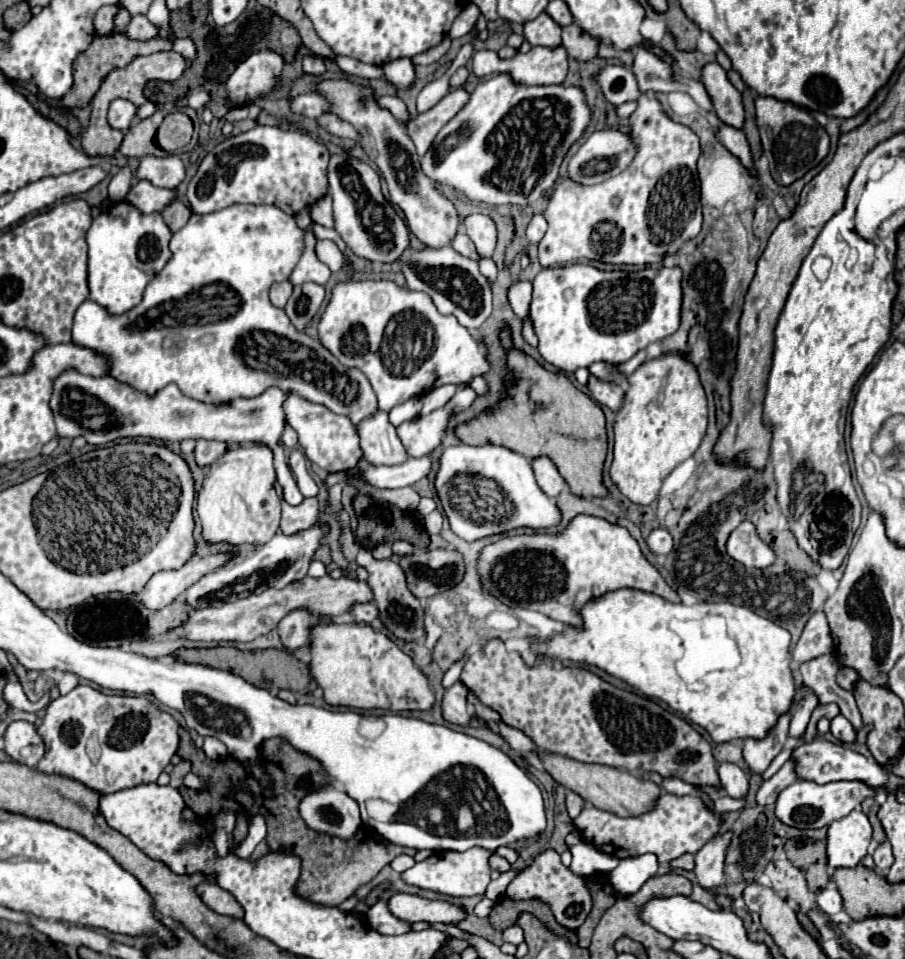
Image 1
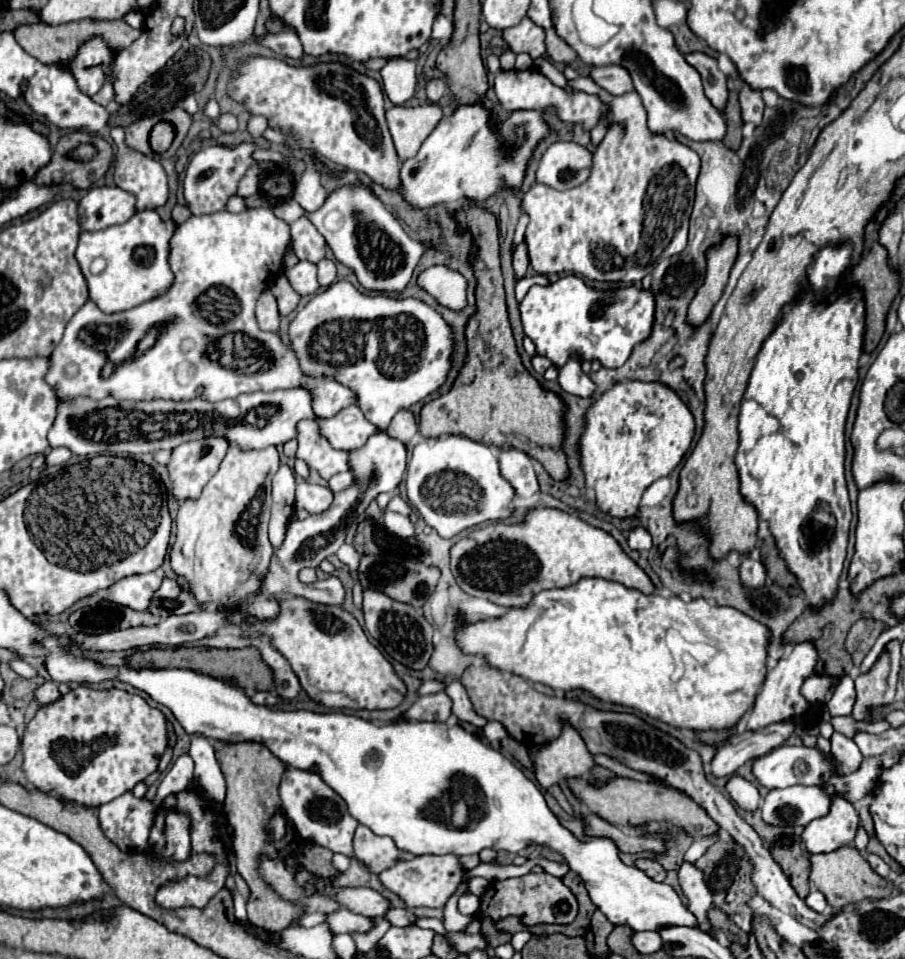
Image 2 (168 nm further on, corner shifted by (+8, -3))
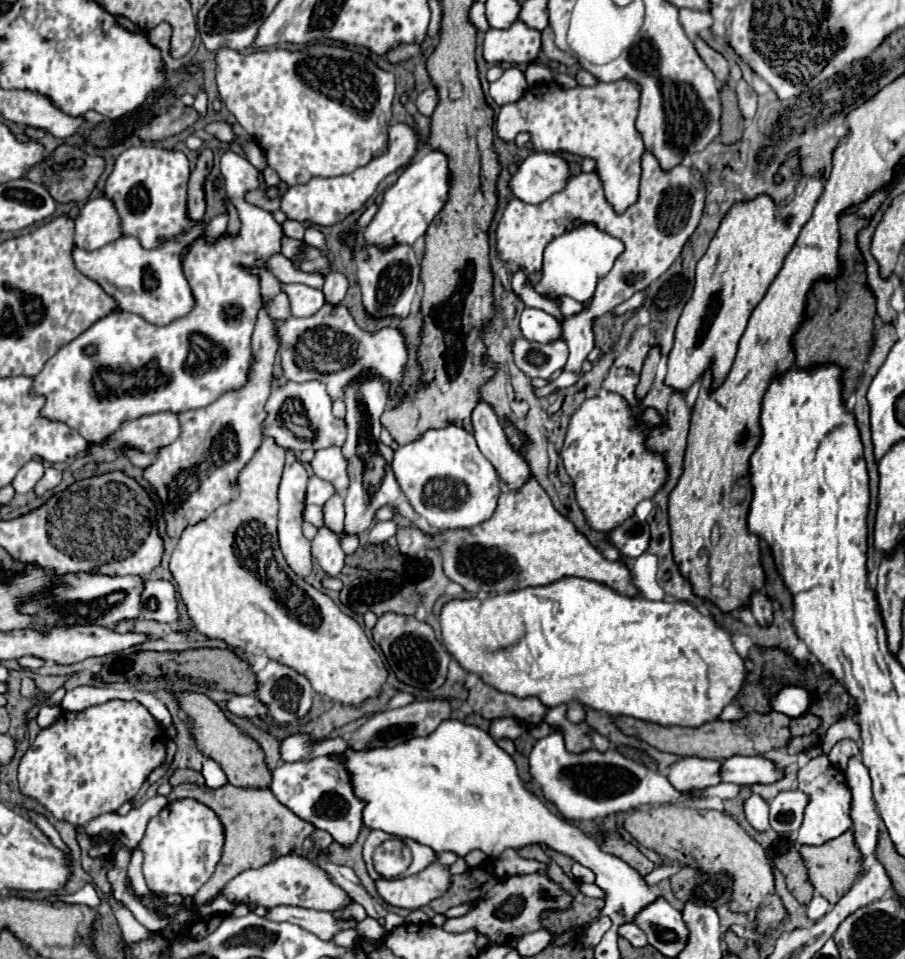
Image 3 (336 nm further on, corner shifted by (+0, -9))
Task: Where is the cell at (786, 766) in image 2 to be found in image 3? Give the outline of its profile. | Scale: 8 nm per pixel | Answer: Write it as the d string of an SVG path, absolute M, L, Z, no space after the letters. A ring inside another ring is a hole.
M732 756L722 762L722 782L774 784L784 778L784 768L764 756Z

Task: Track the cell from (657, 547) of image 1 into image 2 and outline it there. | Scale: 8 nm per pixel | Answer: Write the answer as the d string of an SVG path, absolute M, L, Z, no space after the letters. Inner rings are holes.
M636 526L628 532L628 546L632 550L650 550L652 548L652 538L648 534L648 530L644 530L642 526Z

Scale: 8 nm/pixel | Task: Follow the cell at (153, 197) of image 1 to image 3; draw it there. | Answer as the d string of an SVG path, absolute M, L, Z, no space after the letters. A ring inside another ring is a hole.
M98 196L88 200L76 218L74 242L76 248L96 250L108 242L114 242L122 236L122 220L116 212L116 206L110 198Z

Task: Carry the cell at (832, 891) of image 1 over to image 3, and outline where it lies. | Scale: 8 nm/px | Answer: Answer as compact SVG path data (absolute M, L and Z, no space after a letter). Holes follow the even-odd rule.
M816 894L812 898L812 902L808 904L808 918L810 920L820 920L822 916L826 916L830 912L830 908L832 908L830 902L826 898L822 898L820 894Z

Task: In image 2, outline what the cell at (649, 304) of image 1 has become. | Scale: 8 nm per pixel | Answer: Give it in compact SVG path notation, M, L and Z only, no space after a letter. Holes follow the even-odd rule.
M566 276L550 286L532 286L524 300L520 302L520 316L524 334L536 344L536 350L540 356L546 356L552 360L552 364L562 366L570 356L578 354L582 360L600 360L606 368L620 368L634 346L638 346L642 340L646 340L652 332L654 324L654 296L650 290L642 290L638 286L628 286L612 292L600 292L590 286L586 286L576 276Z

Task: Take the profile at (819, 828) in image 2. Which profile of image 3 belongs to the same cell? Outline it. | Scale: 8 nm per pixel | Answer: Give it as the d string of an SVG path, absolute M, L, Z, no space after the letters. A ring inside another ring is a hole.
M824 754L812 758L804 768L798 770L798 788L810 796L804 824L798 830L798 844L822 846L824 842L830 842L852 828L852 818L850 818L852 794L846 784L846 776L842 770L832 766Z

